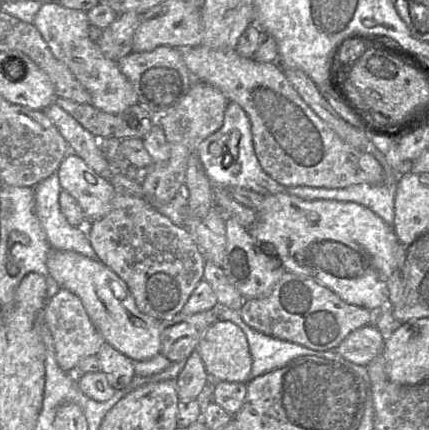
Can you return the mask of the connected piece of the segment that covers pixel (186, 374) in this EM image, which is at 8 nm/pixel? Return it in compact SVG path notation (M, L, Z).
M194 351L187 359L176 379L176 392L179 401L197 399L207 384L209 375L198 352Z

